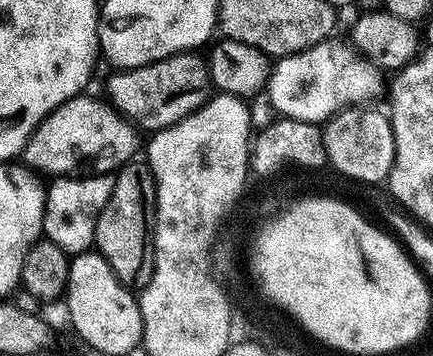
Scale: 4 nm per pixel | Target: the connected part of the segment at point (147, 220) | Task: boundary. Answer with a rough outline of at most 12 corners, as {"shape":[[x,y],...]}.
{"shape":[[131,159],[113,174],[93,248],[141,291],[154,274],[157,185]]}

